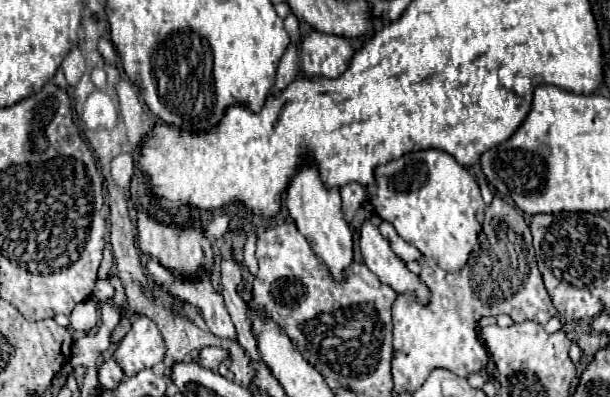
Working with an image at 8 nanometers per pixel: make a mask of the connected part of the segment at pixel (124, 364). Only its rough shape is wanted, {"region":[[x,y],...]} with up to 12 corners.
{"region":[[137,317],[111,357],[127,377],[163,361],[165,341]]}

